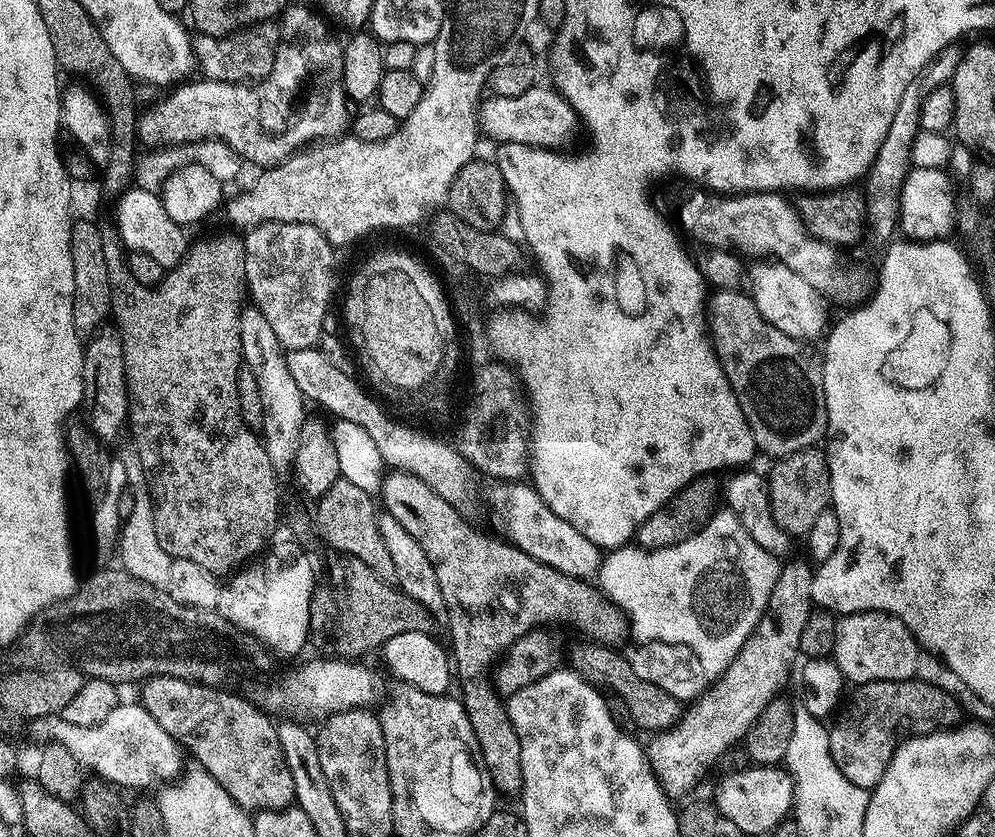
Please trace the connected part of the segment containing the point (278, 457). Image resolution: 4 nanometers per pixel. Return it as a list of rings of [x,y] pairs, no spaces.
[[[244,306],[240,310],[240,354],[243,363],[258,378],[258,394],[262,394],[264,422],[262,443],[270,454],[270,462],[277,466],[291,465],[300,445],[300,431],[306,423],[304,407],[306,401],[302,390],[294,383],[287,366],[285,353],[280,347],[266,314],[254,306]]]

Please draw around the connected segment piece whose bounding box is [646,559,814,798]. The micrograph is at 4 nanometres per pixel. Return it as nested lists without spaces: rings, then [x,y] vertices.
[[[807,559],[792,560],[781,563],[778,582],[774,582],[774,590],[770,590],[768,605],[764,611],[764,617],[758,622],[752,637],[744,644],[742,650],[736,655],[734,663],[728,667],[727,672],[719,677],[701,696],[696,697],[692,708],[683,713],[680,723],[669,730],[657,732],[651,737],[652,740],[646,744],[646,755],[648,765],[652,767],[652,773],[662,786],[665,796],[677,798],[687,797],[692,787],[703,778],[712,768],[724,751],[737,742],[743,741],[747,736],[750,726],[766,710],[771,700],[777,699],[780,687],[788,680],[792,672],[792,663],[798,660],[800,643],[802,642],[802,630],[806,627],[806,618],[814,611],[812,603],[812,591],[814,590],[814,568]]]

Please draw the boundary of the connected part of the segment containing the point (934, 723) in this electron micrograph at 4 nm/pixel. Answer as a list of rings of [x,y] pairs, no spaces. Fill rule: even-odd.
[[[920,679],[875,680],[869,684],[857,684],[851,689],[852,697],[850,692],[846,703],[831,721],[833,724],[828,728],[830,754],[838,770],[842,770],[854,786],[869,790],[875,788],[896,753],[896,735],[900,728],[908,732],[904,734],[913,737],[929,736],[932,732],[955,729],[965,719],[959,702],[946,689]]]

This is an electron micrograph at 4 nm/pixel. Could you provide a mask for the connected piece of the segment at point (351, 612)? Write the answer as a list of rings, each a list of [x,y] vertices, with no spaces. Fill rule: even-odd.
[[[341,555],[337,564],[328,568],[328,577],[321,579],[312,589],[312,601],[310,602],[310,633],[311,643],[321,648],[323,655],[328,658],[339,658],[353,662],[364,658],[367,652],[383,649],[384,644],[398,634],[407,632],[428,632],[428,620],[430,614],[414,598],[400,591],[395,583],[378,578],[366,562],[362,562],[353,556]]]

